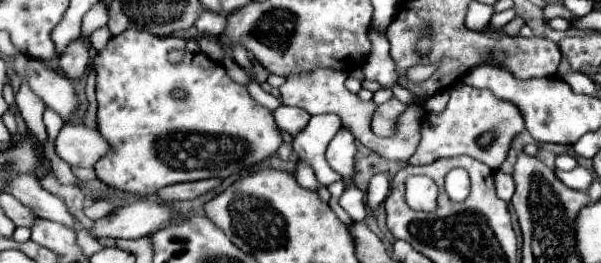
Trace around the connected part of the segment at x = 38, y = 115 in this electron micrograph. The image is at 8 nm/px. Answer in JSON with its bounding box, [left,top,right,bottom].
[16,77,46,145]

